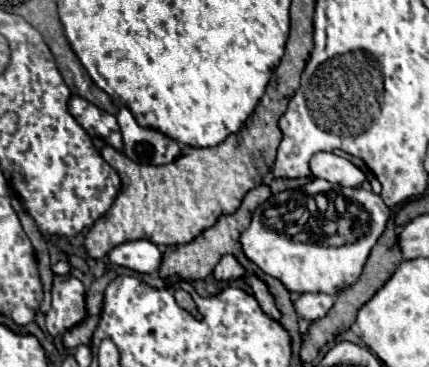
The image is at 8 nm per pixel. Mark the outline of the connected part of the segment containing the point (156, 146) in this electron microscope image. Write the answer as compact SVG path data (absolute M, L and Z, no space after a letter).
M121 108L117 114L117 122L123 136L123 154L137 164L169 164L179 156L179 144L153 130L143 128L135 122L129 108Z

